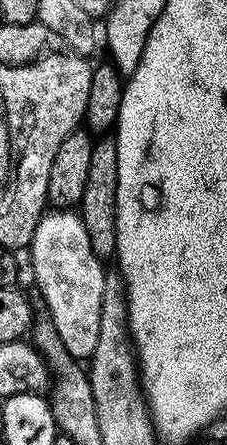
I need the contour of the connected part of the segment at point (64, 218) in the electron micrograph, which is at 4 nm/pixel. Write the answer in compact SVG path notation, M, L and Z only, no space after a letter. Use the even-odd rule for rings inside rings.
M66 207L43 212L34 237L28 246L30 265L34 268L34 281L46 299L51 322L56 327L64 347L76 359L88 359L99 341L100 311L104 300L107 270L102 269L103 258L92 251L88 231L81 216ZM54 212L54 213L50 213Z

